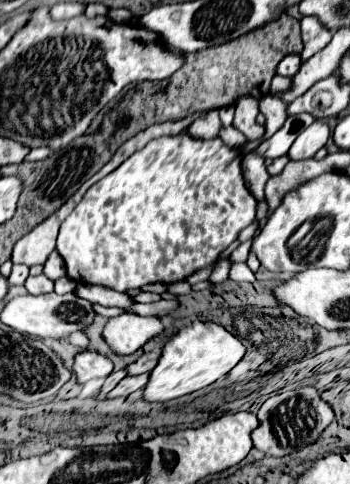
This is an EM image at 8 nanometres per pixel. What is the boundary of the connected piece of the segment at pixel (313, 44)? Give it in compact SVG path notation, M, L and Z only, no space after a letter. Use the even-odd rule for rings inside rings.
M303 17L301 19L301 39L303 39L303 51L299 57L307 61L313 57L317 51L321 51L329 41L331 41L331 31L327 31L317 19L313 17Z

